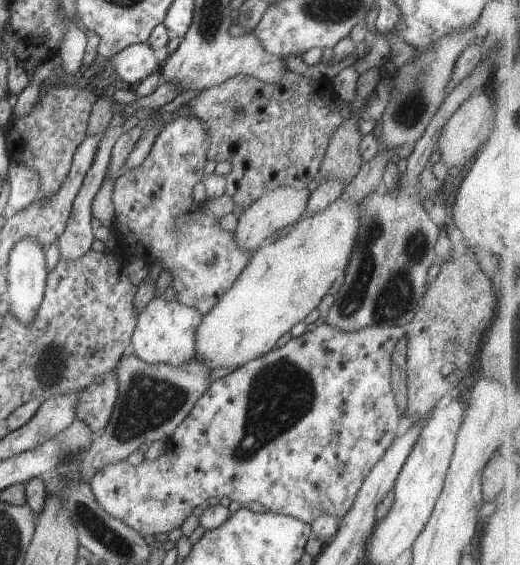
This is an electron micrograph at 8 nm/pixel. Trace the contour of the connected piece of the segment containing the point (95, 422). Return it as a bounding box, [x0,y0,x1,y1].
[75,371,118,434]

